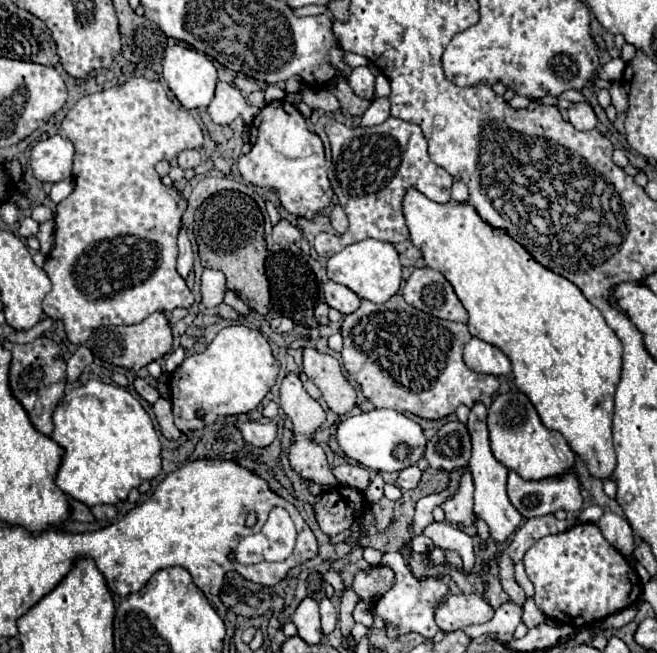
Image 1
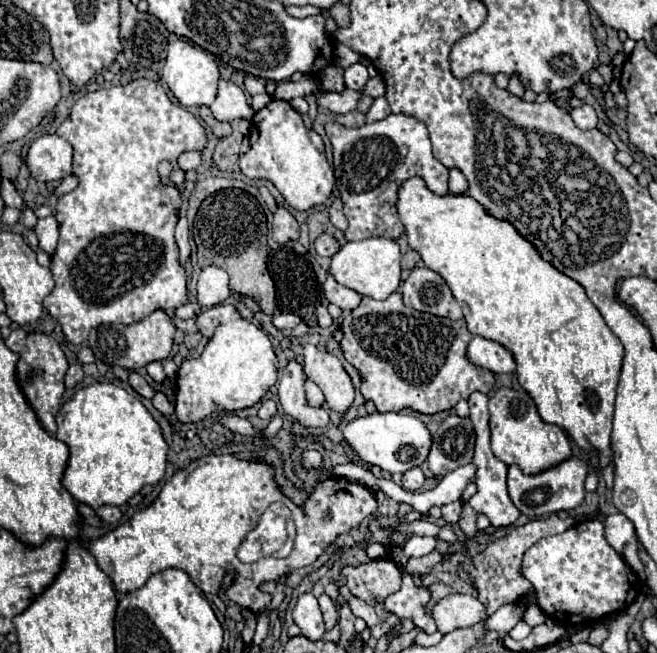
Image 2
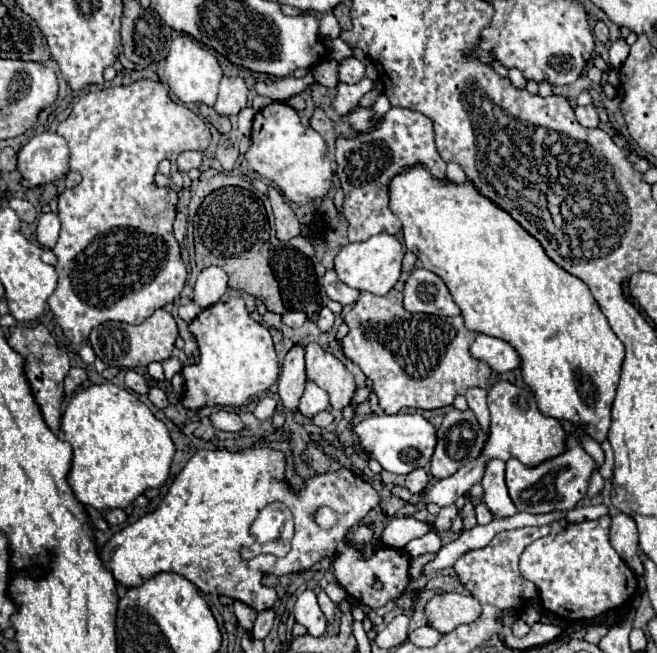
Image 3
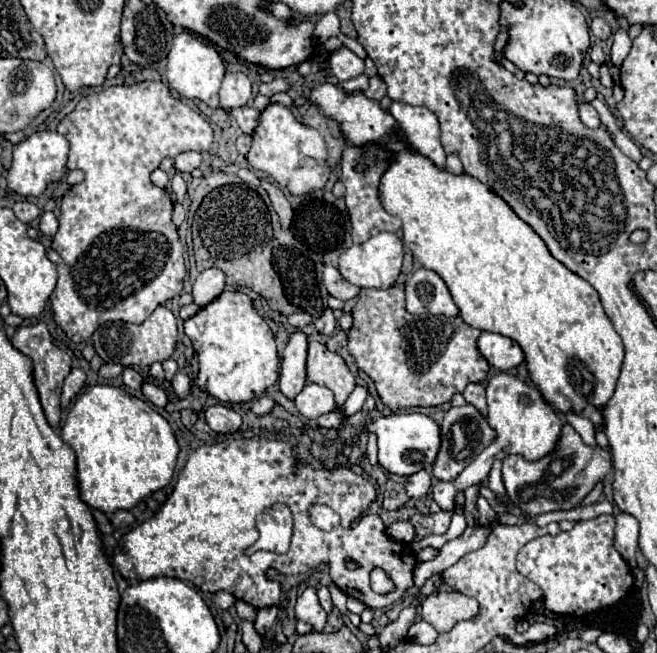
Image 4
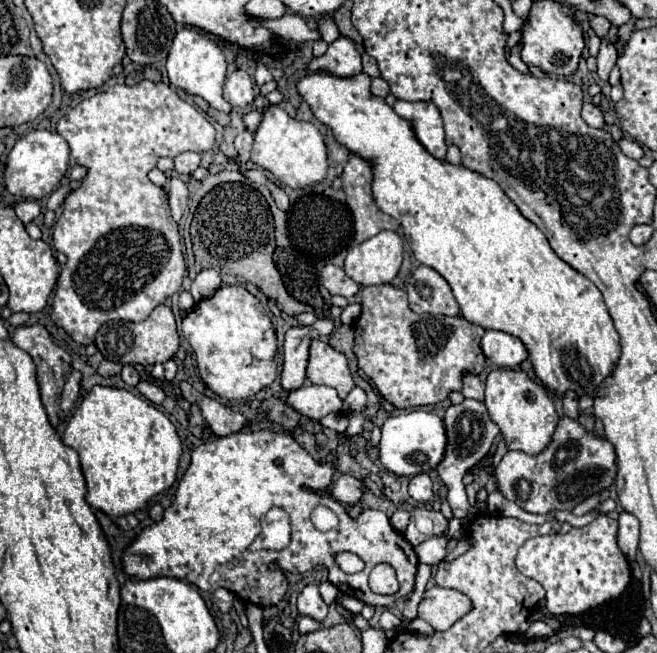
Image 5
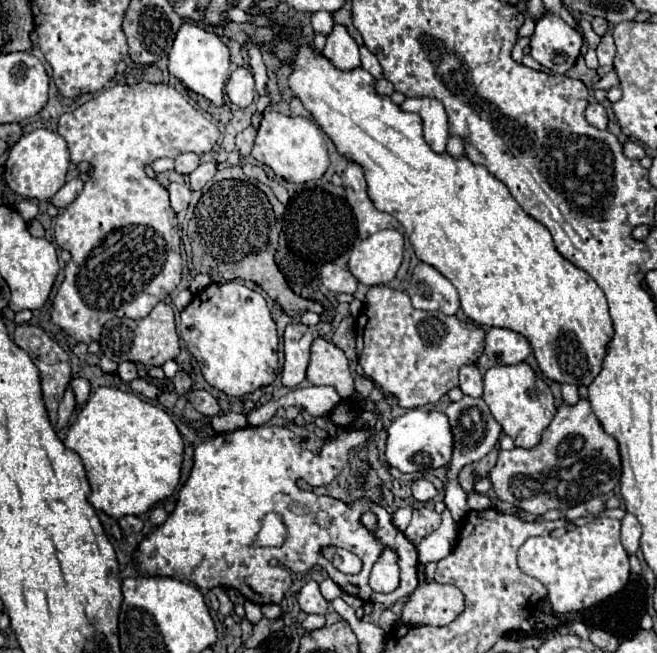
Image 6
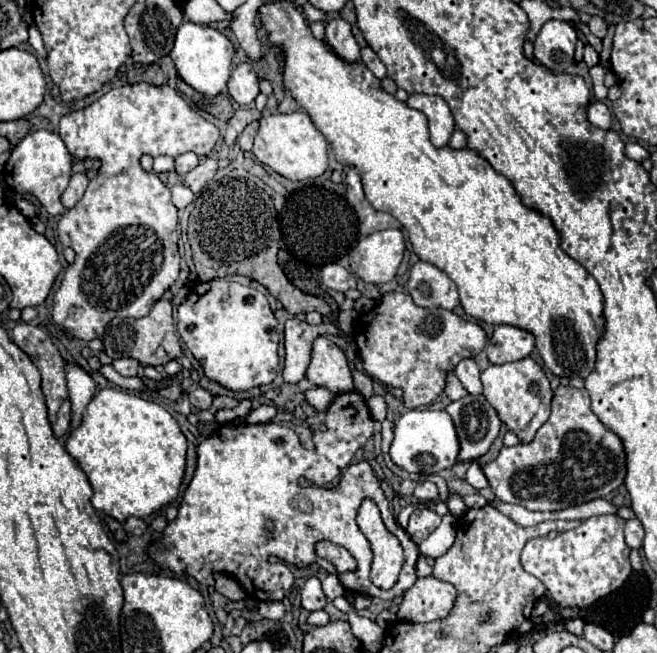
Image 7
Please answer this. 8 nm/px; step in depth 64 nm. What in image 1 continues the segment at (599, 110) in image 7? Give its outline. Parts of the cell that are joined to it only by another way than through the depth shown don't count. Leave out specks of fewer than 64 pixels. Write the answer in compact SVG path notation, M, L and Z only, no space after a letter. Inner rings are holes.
M580 102L580 104L574 104L570 110L568 110L568 120L578 128L578 130L592 130L596 126L596 114L594 110Z

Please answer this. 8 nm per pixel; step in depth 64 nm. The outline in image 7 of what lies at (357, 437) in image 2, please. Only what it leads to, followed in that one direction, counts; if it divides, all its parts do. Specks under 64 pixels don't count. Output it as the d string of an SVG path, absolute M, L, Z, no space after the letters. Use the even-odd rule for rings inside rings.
M408 410L394 426L394 442L390 448L392 460L408 472L416 474L438 474L440 470L452 468L458 460L460 442L452 416L446 410Z

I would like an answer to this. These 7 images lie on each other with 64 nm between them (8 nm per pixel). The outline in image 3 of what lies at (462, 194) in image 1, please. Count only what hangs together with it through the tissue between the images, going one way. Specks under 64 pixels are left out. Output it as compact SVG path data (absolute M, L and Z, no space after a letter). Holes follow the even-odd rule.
M448 162L448 172L446 172L446 178L448 178L450 182L456 182L456 184L466 182L466 174L464 174L464 170L462 170L456 162Z

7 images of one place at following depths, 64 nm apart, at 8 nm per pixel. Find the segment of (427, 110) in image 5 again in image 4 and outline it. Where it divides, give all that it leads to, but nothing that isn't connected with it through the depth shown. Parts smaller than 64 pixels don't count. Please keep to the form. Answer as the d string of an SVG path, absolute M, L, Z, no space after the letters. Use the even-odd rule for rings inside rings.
M392 102L390 112L406 142L416 152L430 158L436 166L444 168L446 152L440 142L440 124L436 114L424 106L410 106L404 102Z

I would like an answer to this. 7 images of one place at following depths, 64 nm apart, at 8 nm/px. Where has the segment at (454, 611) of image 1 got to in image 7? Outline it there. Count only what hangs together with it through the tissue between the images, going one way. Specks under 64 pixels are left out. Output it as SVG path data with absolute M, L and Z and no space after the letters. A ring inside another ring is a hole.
M432 576L418 578L402 596L398 618L404 622L432 622L444 618L456 600L456 588Z

